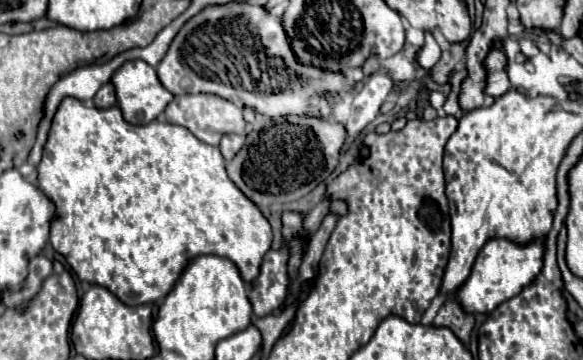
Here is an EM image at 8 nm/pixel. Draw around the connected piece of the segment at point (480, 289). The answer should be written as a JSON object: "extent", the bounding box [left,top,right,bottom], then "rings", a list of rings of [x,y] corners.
{"extent":[455,239,543,313],"rings":[[[491,239],[479,251],[471,275],[457,289],[455,297],[459,299],[463,311],[467,313],[491,313],[503,301],[519,295],[543,267],[543,241],[533,241],[529,245],[517,245],[507,239]]]}

